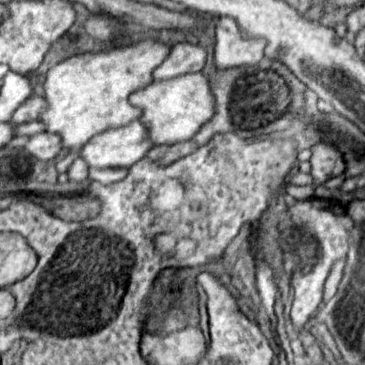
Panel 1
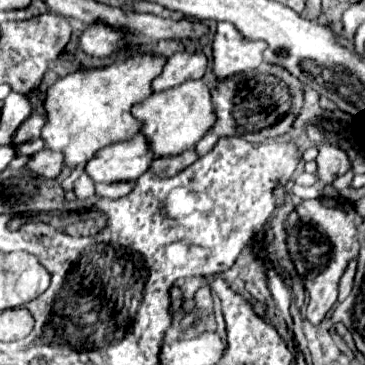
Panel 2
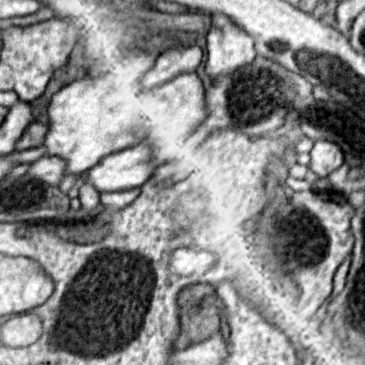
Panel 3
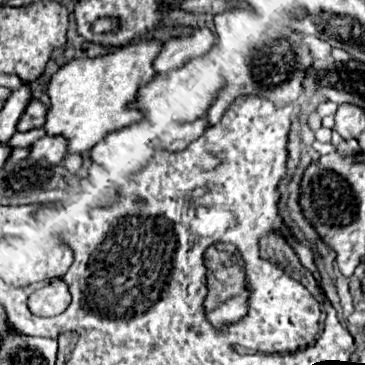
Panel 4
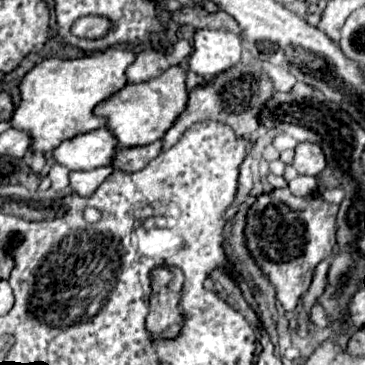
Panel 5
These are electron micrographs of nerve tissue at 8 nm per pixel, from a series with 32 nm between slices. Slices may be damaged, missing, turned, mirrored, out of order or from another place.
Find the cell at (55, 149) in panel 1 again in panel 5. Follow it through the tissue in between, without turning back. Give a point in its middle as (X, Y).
(13, 143)

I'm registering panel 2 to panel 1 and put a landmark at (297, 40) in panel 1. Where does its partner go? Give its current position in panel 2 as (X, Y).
(295, 41)

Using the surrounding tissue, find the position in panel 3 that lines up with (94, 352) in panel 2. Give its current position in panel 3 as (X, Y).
(99, 359)

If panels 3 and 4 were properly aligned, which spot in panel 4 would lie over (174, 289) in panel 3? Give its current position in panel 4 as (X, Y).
(197, 249)

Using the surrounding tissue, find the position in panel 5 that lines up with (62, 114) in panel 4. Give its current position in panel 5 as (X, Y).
(33, 111)

